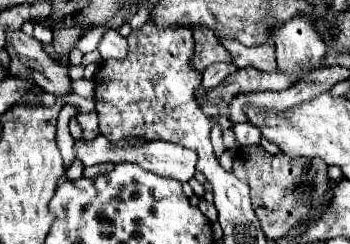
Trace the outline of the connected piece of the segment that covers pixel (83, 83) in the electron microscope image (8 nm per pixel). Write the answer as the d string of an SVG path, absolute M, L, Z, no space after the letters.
M79 79L79 80L72 80L71 90L69 93L60 95L56 97L56 100L63 100L66 96L70 94L76 94L78 96L88 98L94 97L95 95L95 85L93 79Z

